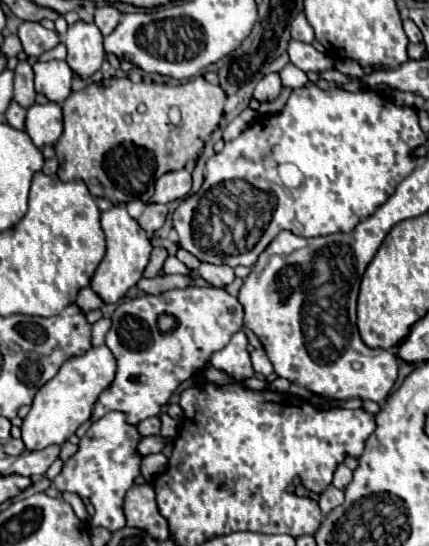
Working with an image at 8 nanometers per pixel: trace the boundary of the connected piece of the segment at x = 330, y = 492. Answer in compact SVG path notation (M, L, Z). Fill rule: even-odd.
M333 484L319 496L319 506L321 506L321 512L323 514L329 514L329 510L333 510L333 508L337 508L337 506L341 506L341 502L345 500L345 496L343 496L343 492L341 490L337 490Z

